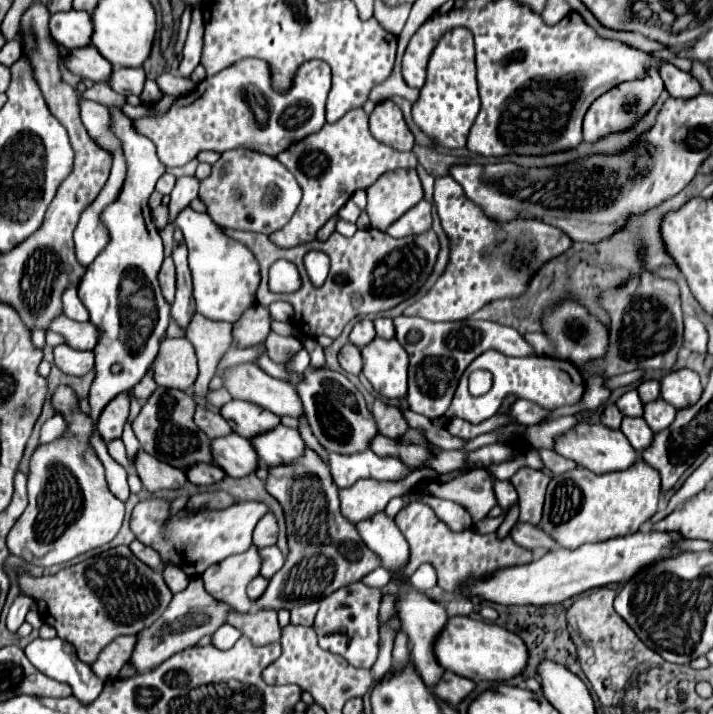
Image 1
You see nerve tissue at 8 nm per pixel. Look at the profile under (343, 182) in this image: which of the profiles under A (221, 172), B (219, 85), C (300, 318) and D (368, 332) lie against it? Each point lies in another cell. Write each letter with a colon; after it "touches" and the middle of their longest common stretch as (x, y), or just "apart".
A: touches (299, 187)
B: touches (300, 139)
C: touches (291, 246)
D: apart

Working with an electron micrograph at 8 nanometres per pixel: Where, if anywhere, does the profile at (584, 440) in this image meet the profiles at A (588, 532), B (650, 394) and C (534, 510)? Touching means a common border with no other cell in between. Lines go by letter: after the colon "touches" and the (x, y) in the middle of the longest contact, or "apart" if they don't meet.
A: touches (609, 472)
B: apart
C: apart

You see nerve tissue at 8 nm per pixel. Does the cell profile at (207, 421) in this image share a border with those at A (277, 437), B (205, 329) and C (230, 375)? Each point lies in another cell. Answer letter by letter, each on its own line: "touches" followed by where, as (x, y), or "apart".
A: apart
B: touches (207, 408)
C: apart

